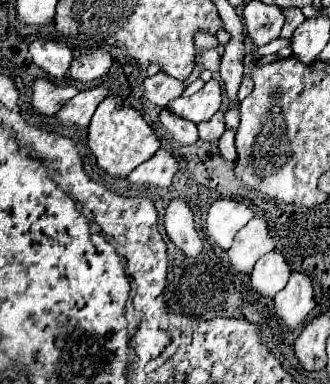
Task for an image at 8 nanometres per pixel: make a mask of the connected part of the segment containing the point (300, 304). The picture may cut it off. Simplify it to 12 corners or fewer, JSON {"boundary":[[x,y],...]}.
{"boundary":[[292,272],[274,296],[278,318],[296,330],[314,302],[314,284]]}

